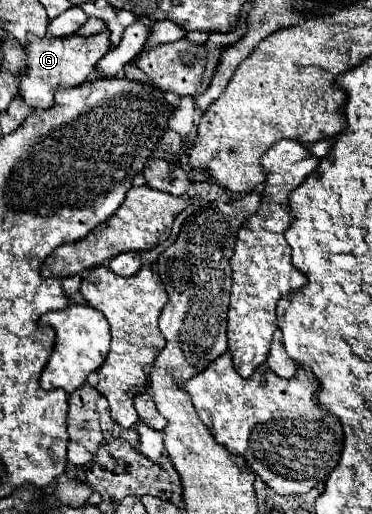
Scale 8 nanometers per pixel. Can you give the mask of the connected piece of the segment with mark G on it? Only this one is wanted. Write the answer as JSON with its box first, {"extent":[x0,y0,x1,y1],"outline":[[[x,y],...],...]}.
{"extent":[19,32,109,108],"outline":[[[101,32],[95,36],[65,36],[65,38],[31,38],[25,46],[27,68],[19,74],[19,96],[21,100],[37,108],[49,108],[53,104],[53,94],[57,90],[75,88],[85,82],[97,60],[109,50],[109,32]]]}

